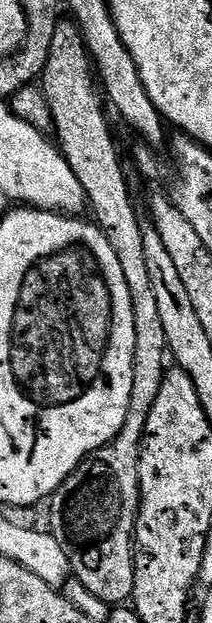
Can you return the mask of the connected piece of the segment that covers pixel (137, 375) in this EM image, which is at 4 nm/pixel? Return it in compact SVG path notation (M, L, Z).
M60 20L53 35L52 50L49 51L48 63L41 76L43 97L51 112L54 132L59 132L57 144L59 152L73 167L73 175L81 179L81 187L87 196L90 216L94 224L109 239L109 247L117 254L121 262L121 271L125 275L125 284L129 286L129 295L133 299L133 327L135 328L135 354L133 355L133 395L129 399L129 411L119 434L108 445L103 445L96 453L90 453L65 479L63 486L49 499L51 505L51 525L49 532L61 543L61 551L71 564L71 572L77 580L85 583L97 599L112 607L122 606L131 601L133 579L135 578L135 519L139 515L139 452L143 442L145 423L153 407L153 399L163 382L165 366L169 361L165 327L161 324L161 315L157 308L157 299L149 280L149 271L145 264L145 239L141 235L141 218L135 210L135 201L131 198L131 189L127 186L127 177L123 174L123 161L119 158L119 149L115 146L115 137L111 134L111 125L107 122L108 110L105 98L96 78L91 63L91 56L83 46L83 37L74 20Z

